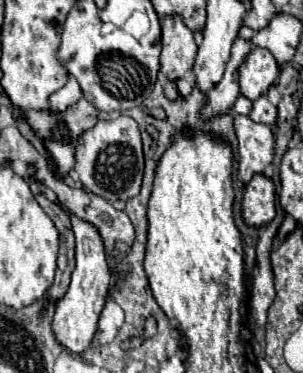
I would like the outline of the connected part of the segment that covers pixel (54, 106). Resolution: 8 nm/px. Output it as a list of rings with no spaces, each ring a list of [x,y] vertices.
[[[69,75],[67,85],[51,95],[51,111],[65,111],[65,107],[77,103],[79,99],[81,99],[81,87],[79,87],[77,79],[73,79]]]

